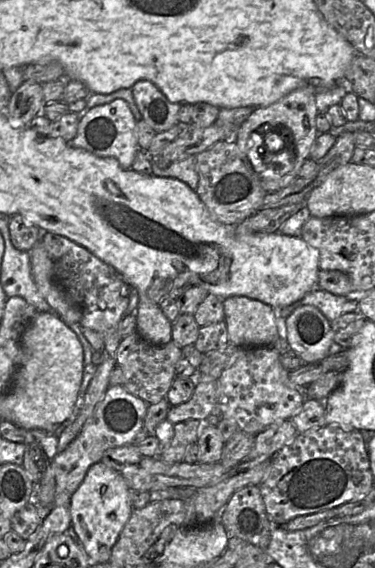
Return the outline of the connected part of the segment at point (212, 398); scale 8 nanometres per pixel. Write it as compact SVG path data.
M196 379L196 386L191 399L168 411L166 420L176 424L186 420L198 420L204 423L211 414L217 414L217 380Z

